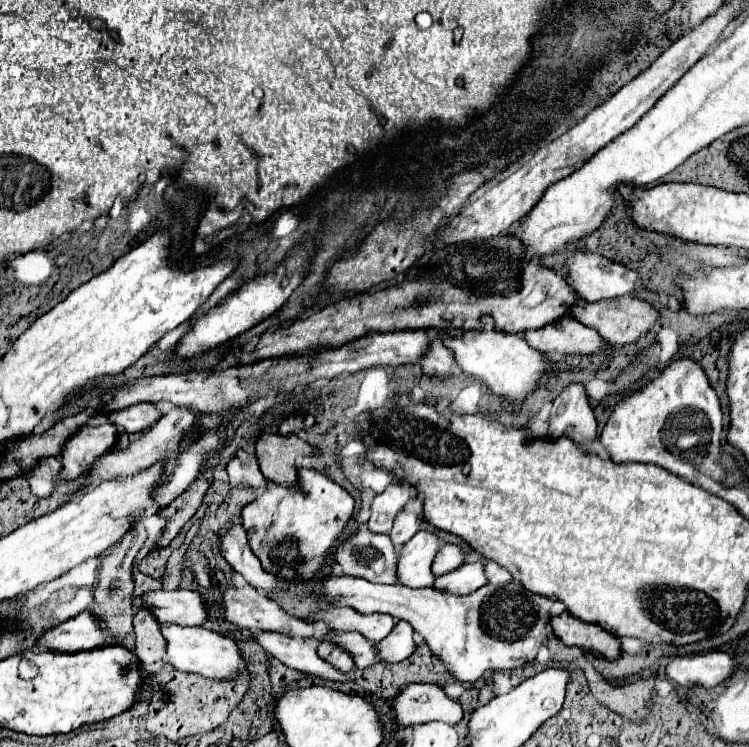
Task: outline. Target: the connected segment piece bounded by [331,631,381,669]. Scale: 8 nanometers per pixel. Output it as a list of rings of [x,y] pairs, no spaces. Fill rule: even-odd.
[[[351,631],[351,633],[337,633],[331,637],[337,645],[345,647],[353,659],[355,659],[355,665],[365,669],[365,667],[371,667],[375,663],[379,663],[379,653],[375,651],[377,643],[371,643],[369,639],[363,639],[363,635],[359,635],[357,631]]]

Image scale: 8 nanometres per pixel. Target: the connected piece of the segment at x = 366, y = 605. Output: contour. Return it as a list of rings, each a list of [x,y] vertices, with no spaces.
[[[327,577],[323,581],[323,589],[319,591],[323,599],[329,599],[333,603],[339,603],[343,599],[343,605],[353,607],[359,613],[389,613],[395,619],[405,619],[411,623],[411,627],[425,637],[425,643],[431,647],[431,651],[441,659],[445,669],[451,673],[453,679],[457,681],[469,681],[475,683],[485,673],[493,671],[509,671],[513,669],[513,663],[517,659],[531,663],[539,651],[539,647],[547,641],[545,627],[549,627],[549,609],[553,605],[551,599],[541,597],[537,593],[527,591],[519,581],[511,581],[503,587],[495,587],[487,583],[485,587],[469,593],[469,595],[453,595],[447,591],[439,591],[435,587],[421,587],[421,589],[411,589],[403,585],[381,585],[381,583],[371,583],[367,579],[357,579],[357,577]]]

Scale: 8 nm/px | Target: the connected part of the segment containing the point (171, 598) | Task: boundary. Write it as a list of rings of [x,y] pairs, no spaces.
[[[151,591],[143,595],[145,607],[149,607],[157,621],[175,625],[205,625],[209,621],[209,609],[197,591]]]

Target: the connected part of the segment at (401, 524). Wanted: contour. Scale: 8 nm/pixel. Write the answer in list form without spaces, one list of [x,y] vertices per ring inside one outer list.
[[[401,511],[395,519],[395,525],[391,529],[391,541],[397,549],[401,549],[403,543],[407,543],[407,539],[411,539],[415,533],[419,531],[419,517],[415,513],[409,511]]]

